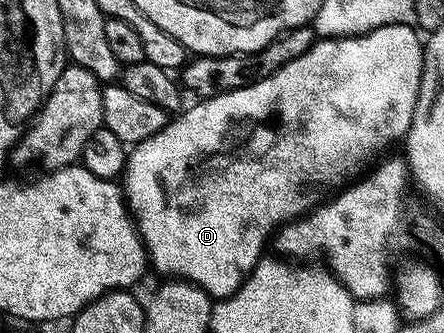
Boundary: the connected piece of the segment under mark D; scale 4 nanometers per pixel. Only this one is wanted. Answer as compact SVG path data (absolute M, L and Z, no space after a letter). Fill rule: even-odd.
M404 23L378 27L366 35L352 35L348 39L322 37L308 49L308 53L296 57L296 61L288 61L288 65L272 73L272 77L264 77L264 81L256 81L244 89L232 89L211 99L195 102L195 107L188 108L183 115L175 114L170 123L164 125L164 129L160 129L160 133L148 137L148 141L133 144L126 156L126 170L121 176L120 186L126 196L126 205L138 225L138 235L146 247L149 266L153 270L155 267L164 275L162 277L173 277L175 280L198 284L215 300L227 299L232 293L236 293L259 259L263 258L265 251L262 250L265 247L267 250L268 240L283 223L313 211L327 197L355 182L383 154L381 151L385 147L392 146L397 139L398 142L405 140L412 125L416 97L420 93L423 50L423 36L413 26Z

